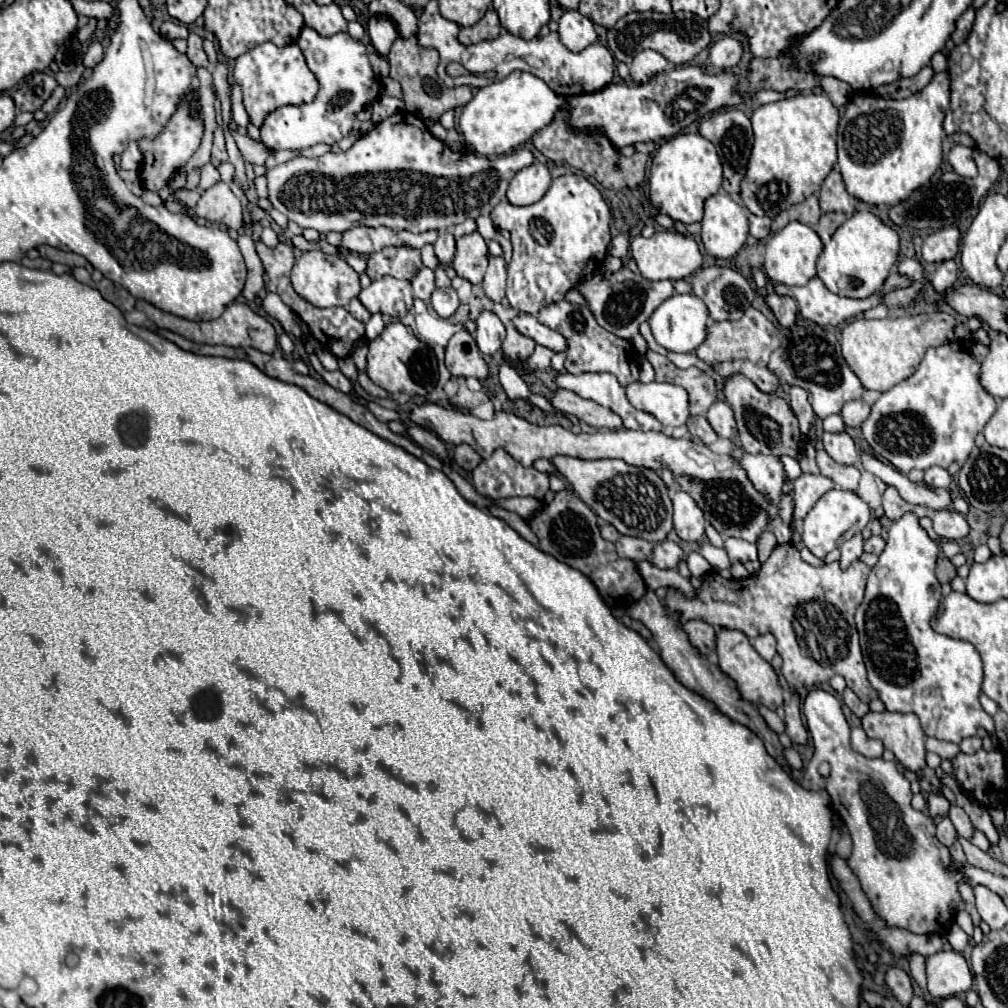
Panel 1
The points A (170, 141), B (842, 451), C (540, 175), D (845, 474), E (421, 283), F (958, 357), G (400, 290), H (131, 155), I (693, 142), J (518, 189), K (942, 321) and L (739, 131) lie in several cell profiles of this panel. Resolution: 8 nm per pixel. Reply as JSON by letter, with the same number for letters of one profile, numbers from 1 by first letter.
{"A":1,"B":2,"C":3,"D":4,"E":5,"F":6,"G":7,"H":8,"I":9,"J":3,"K":10,"L":11}

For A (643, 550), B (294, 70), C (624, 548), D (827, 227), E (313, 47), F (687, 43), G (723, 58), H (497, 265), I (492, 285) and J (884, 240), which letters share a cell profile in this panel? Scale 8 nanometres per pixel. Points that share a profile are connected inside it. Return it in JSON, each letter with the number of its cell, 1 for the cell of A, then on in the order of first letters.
{"A":1,"B":2,"C":1,"D":3,"E":4,"F":5,"G":6,"H":7,"I":7,"J":8}

